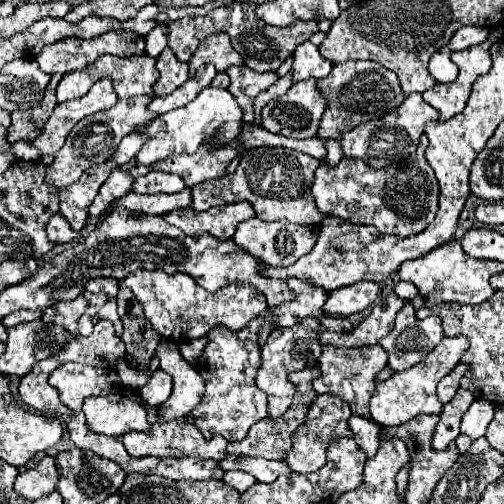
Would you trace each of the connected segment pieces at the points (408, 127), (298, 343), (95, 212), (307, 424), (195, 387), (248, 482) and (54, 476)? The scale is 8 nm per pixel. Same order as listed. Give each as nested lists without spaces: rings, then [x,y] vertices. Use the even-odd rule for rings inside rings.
[[[414,92],[404,98],[404,102],[396,108],[396,112],[380,118],[370,120],[364,124],[358,124],[354,130],[344,132],[340,138],[340,146],[346,158],[360,158],[372,168],[386,168],[390,164],[396,164],[398,160],[406,160],[418,146],[418,140],[424,132],[424,124],[430,120],[436,120],[440,114],[436,108],[424,102],[422,94]]]
[[[324,314],[320,318],[306,318],[290,328],[276,328],[270,332],[270,336],[262,348],[262,364],[256,374],[256,386],[268,394],[268,416],[278,418],[288,410],[292,396],[296,392],[294,384],[290,384],[290,380],[288,380],[290,372],[296,372],[302,368],[314,368],[318,364],[318,358],[322,354],[318,336],[322,336],[322,332],[326,332],[326,330],[346,334],[346,332],[350,332],[350,328],[354,328],[354,326],[348,318],[336,318],[336,316]]]
[[[120,168],[112,170],[110,176],[108,176],[108,180],[100,186],[98,196],[96,196],[94,202],[90,204],[88,214],[90,214],[92,218],[100,216],[110,202],[114,202],[116,198],[122,198],[124,194],[128,194],[128,192],[132,190],[132,180],[134,180],[134,178],[132,178],[126,170],[120,170]]]
[[[316,396],[306,420],[300,428],[296,428],[296,432],[292,434],[292,450],[286,456],[286,462],[290,464],[290,468],[298,474],[308,474],[308,472],[316,472],[326,464],[326,448],[330,446],[330,440],[336,438],[354,438],[354,434],[348,428],[348,420],[350,420],[350,406],[346,402],[342,402],[338,396]]]
[[[162,340],[162,344],[156,348],[156,356],[160,358],[160,370],[173,379],[172,394],[166,404],[160,406],[160,422],[170,422],[186,416],[196,407],[204,392],[204,380],[196,368],[190,368],[190,364],[182,360],[182,354],[172,342]]]
[[[234,470],[234,472],[226,472],[224,478],[222,478],[226,484],[230,484],[232,488],[236,488],[240,494],[246,492],[256,480],[254,476],[250,476],[248,472],[242,472],[242,470]]]
[[[44,456],[40,464],[32,470],[20,472],[14,482],[14,492],[28,500],[38,500],[56,490],[58,484],[58,468],[54,464],[54,456]]]

